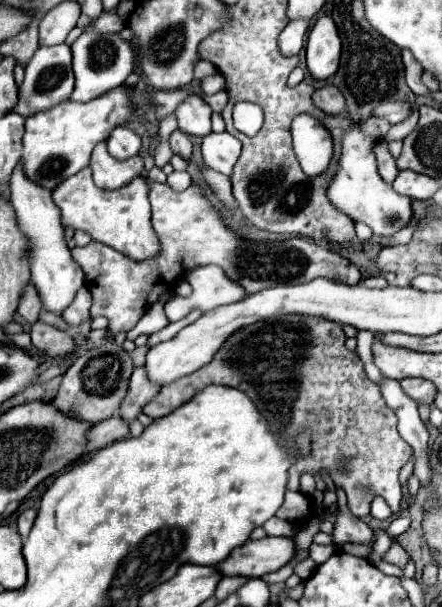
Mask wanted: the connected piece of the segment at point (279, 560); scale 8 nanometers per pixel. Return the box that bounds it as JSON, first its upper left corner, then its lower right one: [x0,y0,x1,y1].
[219,538,295,578]

